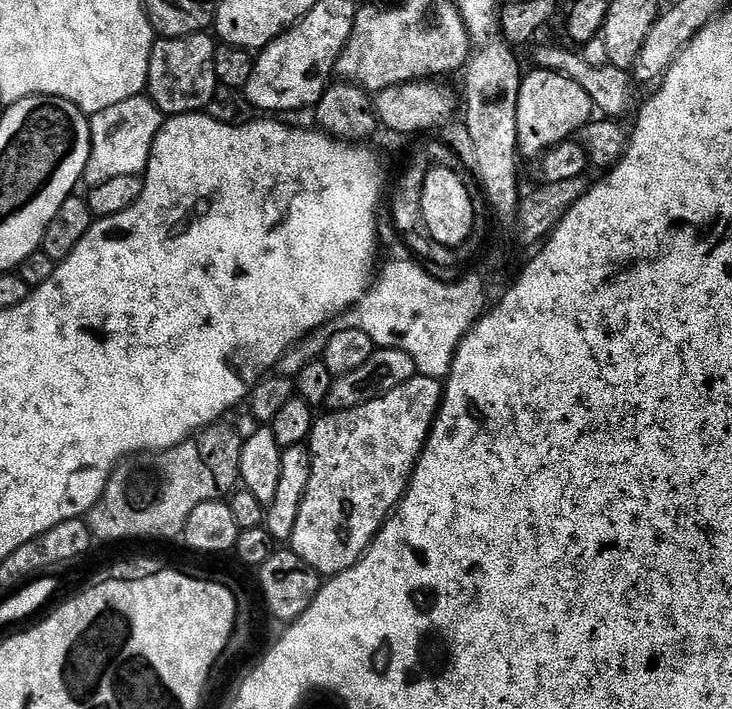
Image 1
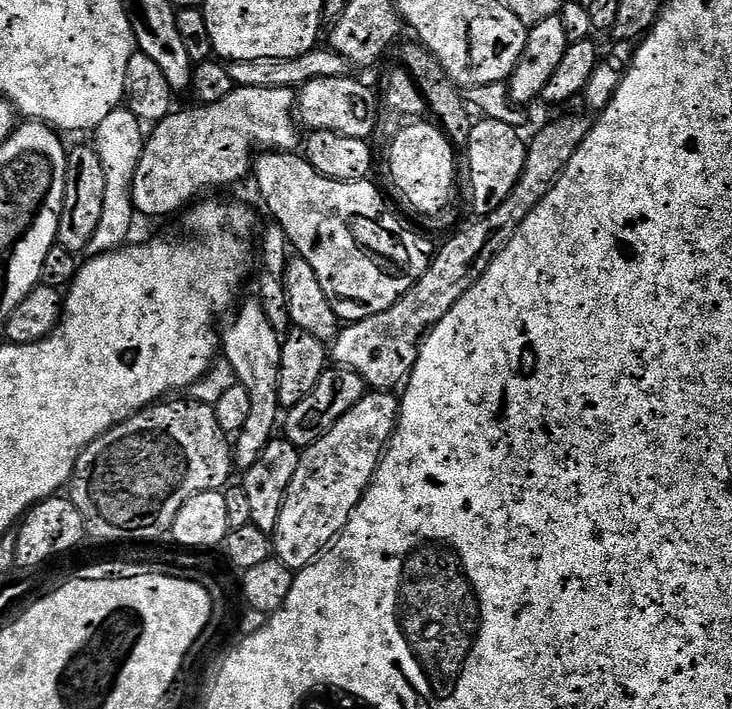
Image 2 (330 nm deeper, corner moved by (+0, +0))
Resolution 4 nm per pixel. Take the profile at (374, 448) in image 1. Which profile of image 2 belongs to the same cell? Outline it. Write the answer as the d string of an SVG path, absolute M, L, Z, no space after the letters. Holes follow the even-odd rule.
M388 390L369 391L350 411L342 414L338 422L334 422L326 435L301 451L298 470L294 474L294 482L290 482L278 526L271 533L275 559L281 560L288 568L299 570L313 563L343 532L352 517L352 511L364 499L364 492L372 482L372 475L380 466L380 457L383 456L388 441L392 439L392 433L396 431L396 419L400 417L400 401L392 395Z

